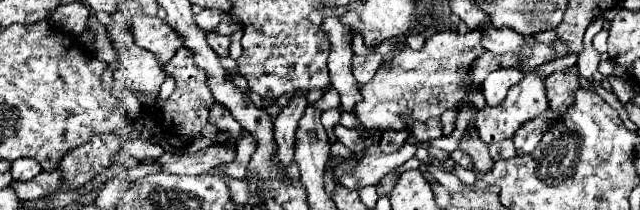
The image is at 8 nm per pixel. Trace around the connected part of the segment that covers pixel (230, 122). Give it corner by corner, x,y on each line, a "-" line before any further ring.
217,102
209,110
209,122
215,124
217,128
221,128
221,130
229,130
229,136
231,138
239,138
243,134
241,124
229,114
229,110
225,106
221,106

